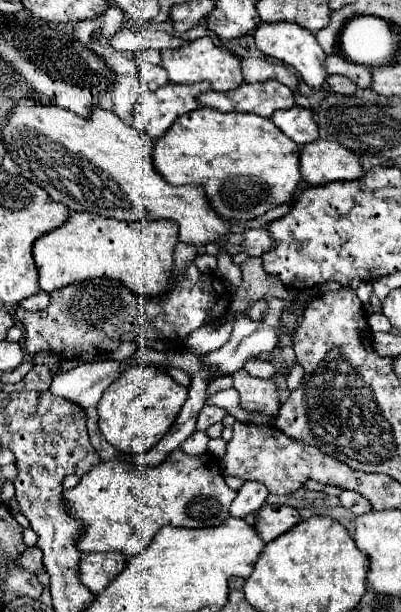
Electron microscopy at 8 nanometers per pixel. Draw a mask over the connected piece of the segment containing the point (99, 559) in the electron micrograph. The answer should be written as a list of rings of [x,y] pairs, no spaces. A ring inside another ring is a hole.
[[[89,553],[81,555],[79,579],[93,595],[101,593],[107,583],[125,567],[125,557],[121,553]]]

